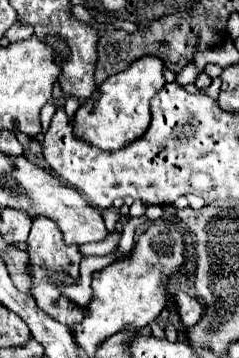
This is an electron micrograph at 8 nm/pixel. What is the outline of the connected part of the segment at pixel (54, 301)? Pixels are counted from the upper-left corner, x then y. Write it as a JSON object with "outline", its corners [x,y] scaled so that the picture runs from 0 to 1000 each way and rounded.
{"outline":[[[155,603],[138,615],[138,637],[113,665],[113,709],[121,709],[121,771],[138,782],[130,827],[155,838],[155,855],[238,899],[272,905],[289,922],[314,916],[314,905],[347,894],[347,877],[331,872],[322,849],[280,838],[247,816],[247,804],[230,804],[230,793],[255,793],[255,788],[305,793],[331,777],[331,732],[347,721],[331,704],[331,687],[280,687],[264,676],[264,654],[238,637],[238,626],[222,615],[197,615],[188,603]]]}

